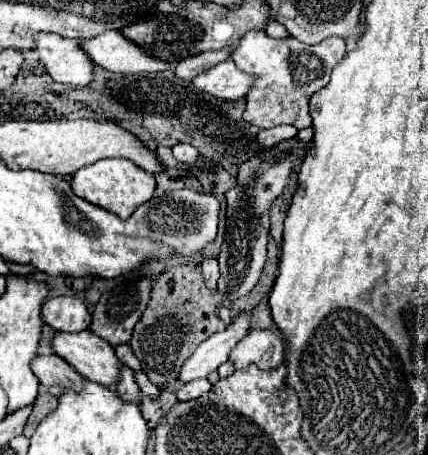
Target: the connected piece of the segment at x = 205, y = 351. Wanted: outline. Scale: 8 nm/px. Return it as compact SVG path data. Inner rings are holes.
M242 312L224 332L210 336L194 350L194 354L182 364L178 382L186 384L194 378L208 376L212 370L216 370L220 364L228 360L230 350L248 334L248 330L250 330L250 312Z

